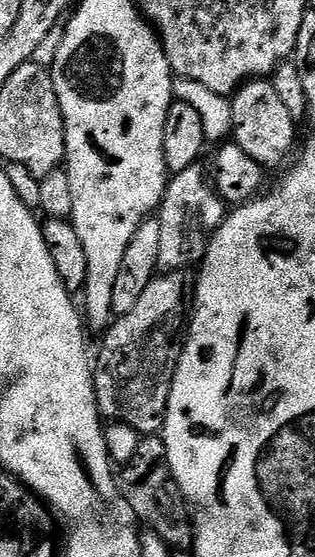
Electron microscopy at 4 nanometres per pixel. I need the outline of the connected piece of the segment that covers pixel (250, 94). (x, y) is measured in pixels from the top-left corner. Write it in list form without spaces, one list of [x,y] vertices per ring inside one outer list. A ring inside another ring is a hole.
[[[254,78],[248,82],[242,82],[236,94],[232,95],[231,101],[233,103],[231,138],[236,146],[243,148],[243,152],[247,152],[247,156],[254,158],[260,166],[272,168],[272,166],[282,165],[281,167],[284,167],[298,149],[299,122],[291,116],[291,112],[287,112],[287,104],[283,104],[283,99],[276,94],[272,81]]]

